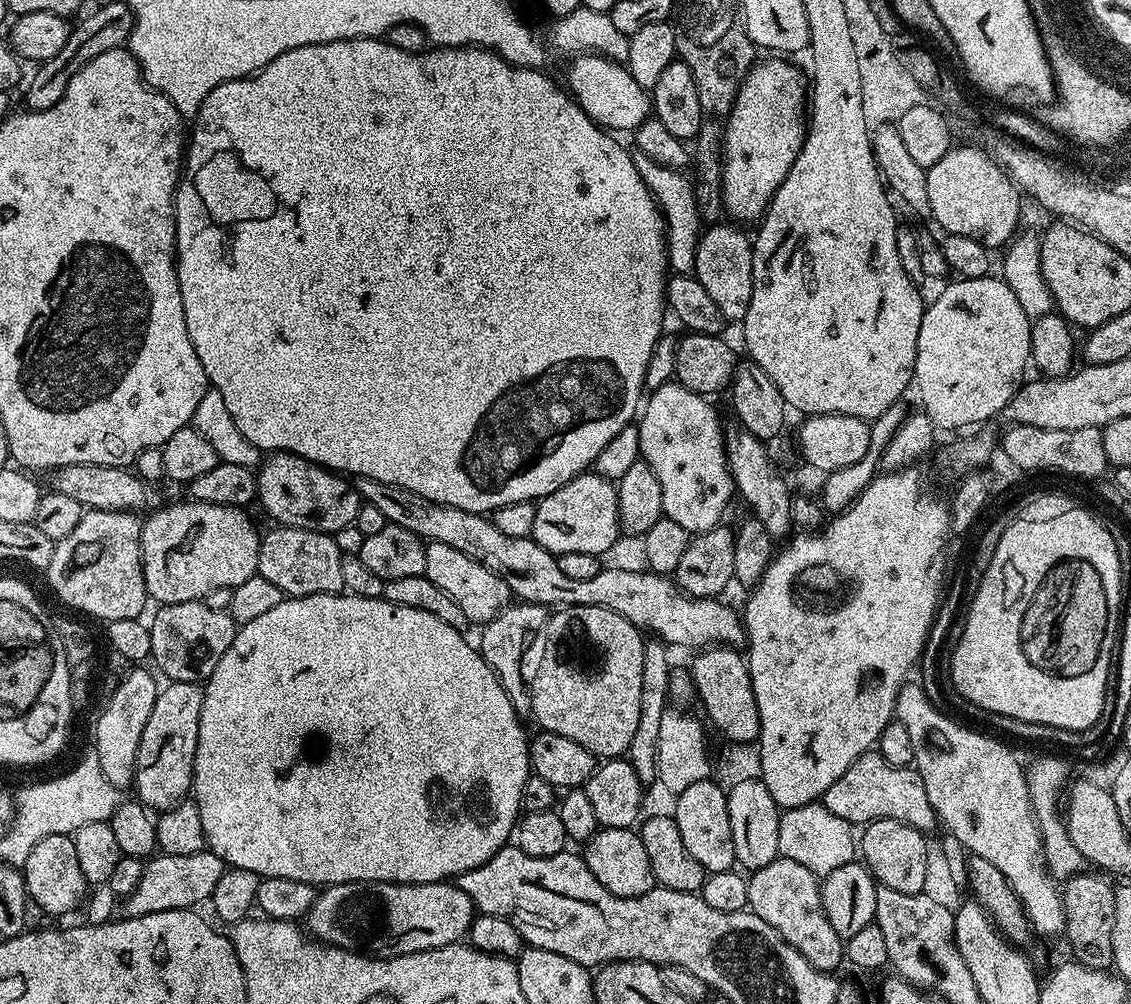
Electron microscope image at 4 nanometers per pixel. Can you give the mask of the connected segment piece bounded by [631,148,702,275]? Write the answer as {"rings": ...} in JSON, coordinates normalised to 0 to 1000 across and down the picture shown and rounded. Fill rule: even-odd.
{"rings":[[[565,148],[558,150],[558,159],[565,176],[580,199],[588,221],[588,256],[592,268],[599,274],[611,274],[615,267],[616,241],[619,239],[621,224],[615,199],[615,182],[605,171],[582,163]]]}

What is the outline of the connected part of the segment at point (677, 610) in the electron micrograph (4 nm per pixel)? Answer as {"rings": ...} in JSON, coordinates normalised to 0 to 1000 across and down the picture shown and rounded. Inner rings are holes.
{"rings":[[[318,476],[314,479],[314,484],[318,490],[319,499],[332,504],[342,521],[359,524],[359,528],[370,532],[376,540],[401,544],[401,548],[408,548],[408,552],[419,556],[419,560],[429,562],[434,570],[440,572],[440,576],[444,576],[444,580],[447,580],[450,591],[457,599],[500,606],[523,602],[538,606],[543,608],[543,612],[550,612],[550,616],[563,625],[574,625],[576,628],[574,630],[579,631],[592,643],[599,641],[601,645],[622,647],[627,643],[654,643],[659,640],[658,620],[652,607],[650,610],[645,603],[639,602],[637,596],[622,598],[608,594],[592,575],[582,574],[572,568],[561,570],[559,566],[534,564],[529,572],[525,572],[525,576],[511,580],[497,572],[497,568],[493,568],[492,554],[476,544],[469,534],[454,536],[452,532],[444,532],[431,513],[388,502],[355,484],[333,478]]]}

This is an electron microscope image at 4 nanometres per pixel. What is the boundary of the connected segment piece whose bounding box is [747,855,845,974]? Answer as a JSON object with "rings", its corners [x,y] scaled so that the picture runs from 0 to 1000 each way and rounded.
{"rings":[[[689,852],[677,863],[668,866],[660,874],[661,904],[674,918],[684,922],[688,930],[696,940],[702,942],[716,962],[736,970],[742,960],[747,959],[746,936],[734,922],[734,914],[730,914],[725,902],[725,876],[721,870],[713,867],[706,859]]]}

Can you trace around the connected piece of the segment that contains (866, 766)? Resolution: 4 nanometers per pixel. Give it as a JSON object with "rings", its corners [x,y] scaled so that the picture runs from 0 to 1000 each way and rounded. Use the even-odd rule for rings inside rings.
{"rings":[[[775,747],[763,749],[752,767],[748,767],[748,771],[729,789],[727,800],[734,811],[741,811],[741,815],[754,823],[770,821],[772,817],[793,817],[821,831],[829,821],[828,809],[809,764],[790,763]]]}

